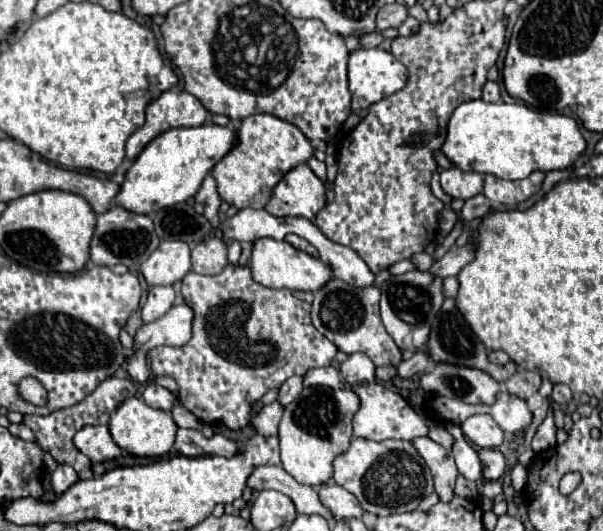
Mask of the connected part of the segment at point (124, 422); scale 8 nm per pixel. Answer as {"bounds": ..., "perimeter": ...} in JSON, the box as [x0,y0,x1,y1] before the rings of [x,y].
{"bounds":[108,397,178,457],"perimeter":[[[138,397],[126,399],[112,413],[108,429],[110,429],[112,437],[114,437],[114,443],[120,449],[126,449],[130,455],[138,455],[138,457],[162,457],[162,455],[168,455],[168,451],[174,445],[176,431],[178,431],[178,427],[176,427],[170,413],[160,411],[160,409],[152,409]]]}

